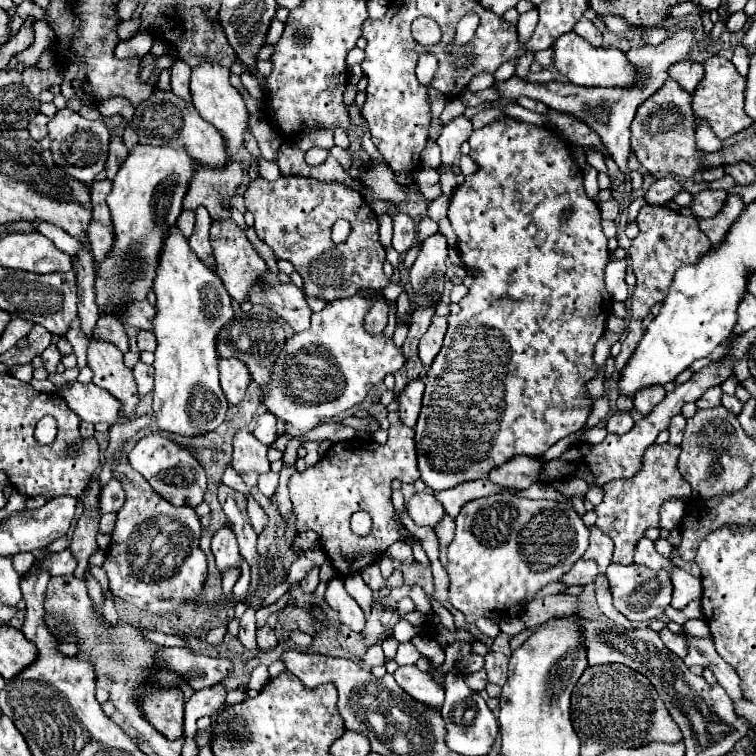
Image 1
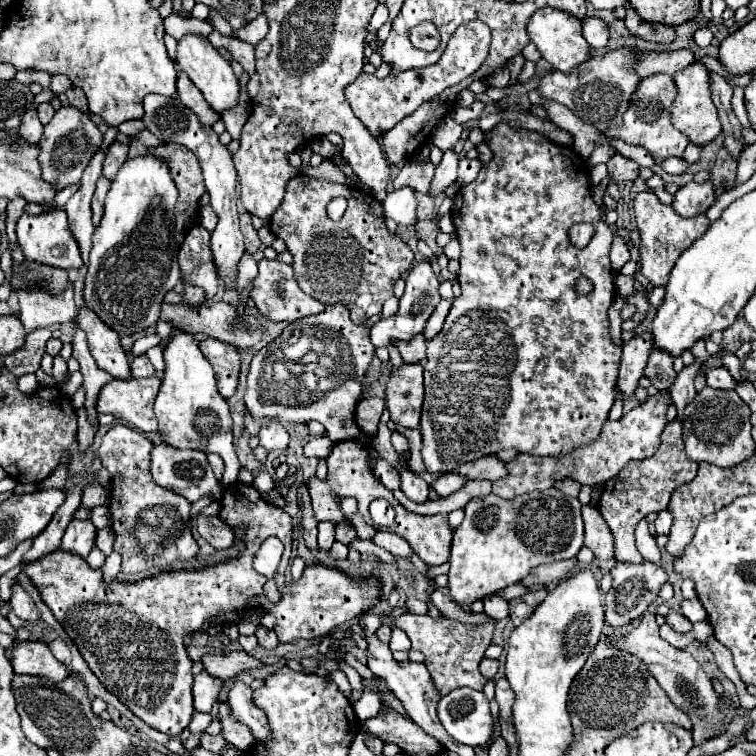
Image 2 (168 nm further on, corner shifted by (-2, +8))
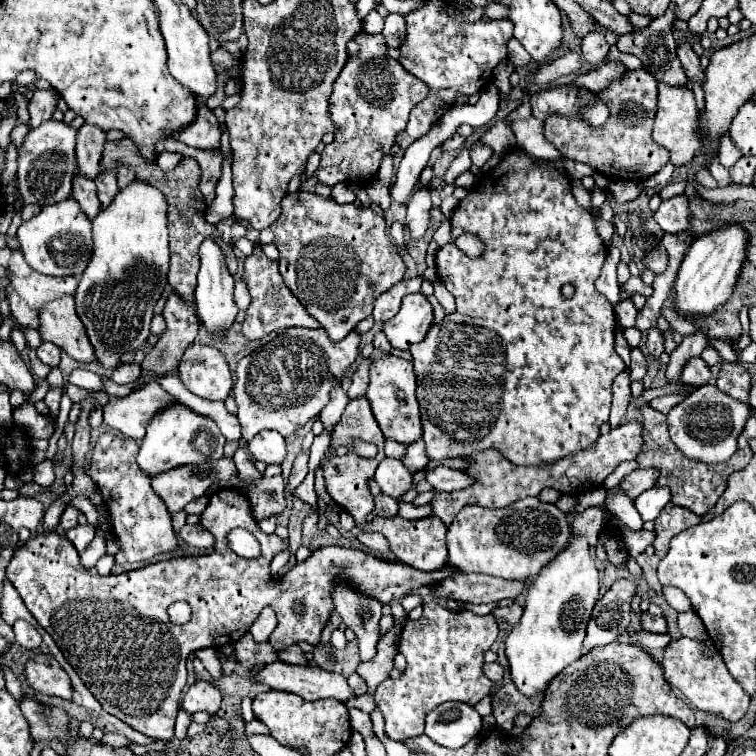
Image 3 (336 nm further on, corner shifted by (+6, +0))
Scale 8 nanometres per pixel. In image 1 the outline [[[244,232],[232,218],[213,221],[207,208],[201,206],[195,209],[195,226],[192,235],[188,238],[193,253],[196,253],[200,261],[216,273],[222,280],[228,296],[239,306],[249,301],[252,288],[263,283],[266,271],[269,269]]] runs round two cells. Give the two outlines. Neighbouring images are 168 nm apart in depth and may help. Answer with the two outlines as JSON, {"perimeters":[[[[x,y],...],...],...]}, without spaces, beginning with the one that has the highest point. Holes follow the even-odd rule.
{"perimeters":[[[[204,206],[197,207],[195,209],[194,230],[190,238],[188,238],[188,244],[192,248],[193,253],[196,253],[200,261],[208,266],[210,270],[213,270],[213,264],[215,264],[209,239],[212,222],[212,217],[207,208],[204,208]]],[[[232,218],[213,221],[209,231],[213,260],[215,260],[213,271],[222,280],[228,296],[239,306],[249,301],[252,288],[263,283],[266,271],[269,269],[244,232]]]]}

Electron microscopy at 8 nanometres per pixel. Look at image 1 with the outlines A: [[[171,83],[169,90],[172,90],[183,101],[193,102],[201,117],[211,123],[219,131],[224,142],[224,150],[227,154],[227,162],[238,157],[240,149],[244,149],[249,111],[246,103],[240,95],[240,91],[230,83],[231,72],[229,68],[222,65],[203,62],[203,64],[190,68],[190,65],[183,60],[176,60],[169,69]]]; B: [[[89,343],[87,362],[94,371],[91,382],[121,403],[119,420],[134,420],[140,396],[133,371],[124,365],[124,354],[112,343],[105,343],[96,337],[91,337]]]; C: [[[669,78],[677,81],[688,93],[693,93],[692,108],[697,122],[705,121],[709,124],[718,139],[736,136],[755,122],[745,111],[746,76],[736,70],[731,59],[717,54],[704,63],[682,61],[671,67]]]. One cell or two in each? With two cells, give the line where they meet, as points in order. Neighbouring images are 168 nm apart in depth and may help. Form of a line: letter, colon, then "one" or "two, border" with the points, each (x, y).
A: two, border (192, 69), (189, 77), (189, 91), (192, 100)
B: one
C: two, border (703, 63), (703, 78), (693, 92)

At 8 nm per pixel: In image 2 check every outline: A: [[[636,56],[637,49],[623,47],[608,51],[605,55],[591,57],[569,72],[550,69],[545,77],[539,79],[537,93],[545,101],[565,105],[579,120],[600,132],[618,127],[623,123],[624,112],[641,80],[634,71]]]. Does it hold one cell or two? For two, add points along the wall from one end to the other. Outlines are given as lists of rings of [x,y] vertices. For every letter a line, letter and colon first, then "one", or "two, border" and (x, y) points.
A: one

